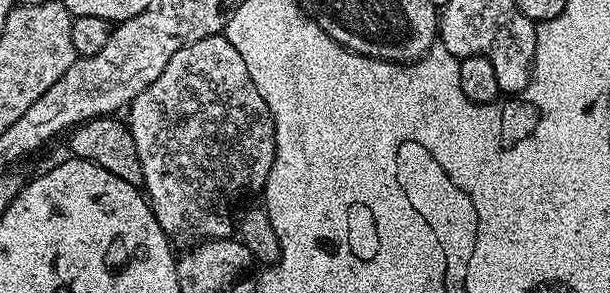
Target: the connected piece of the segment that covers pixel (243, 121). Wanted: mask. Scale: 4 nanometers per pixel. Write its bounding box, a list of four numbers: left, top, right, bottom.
[129,34,276,243]

